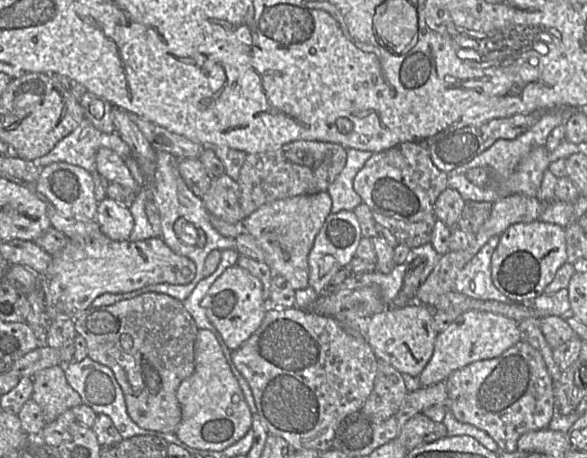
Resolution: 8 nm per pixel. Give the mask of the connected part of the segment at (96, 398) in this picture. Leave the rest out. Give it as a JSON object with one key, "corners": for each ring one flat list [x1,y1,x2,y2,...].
{"corners":[[87,357,80,362,64,364,64,372,69,385,80,395,81,403,92,408,97,415,105,414,109,416,122,439,141,435,156,436,156,434,168,434,143,429,130,418,123,391,112,370,107,366]]}

